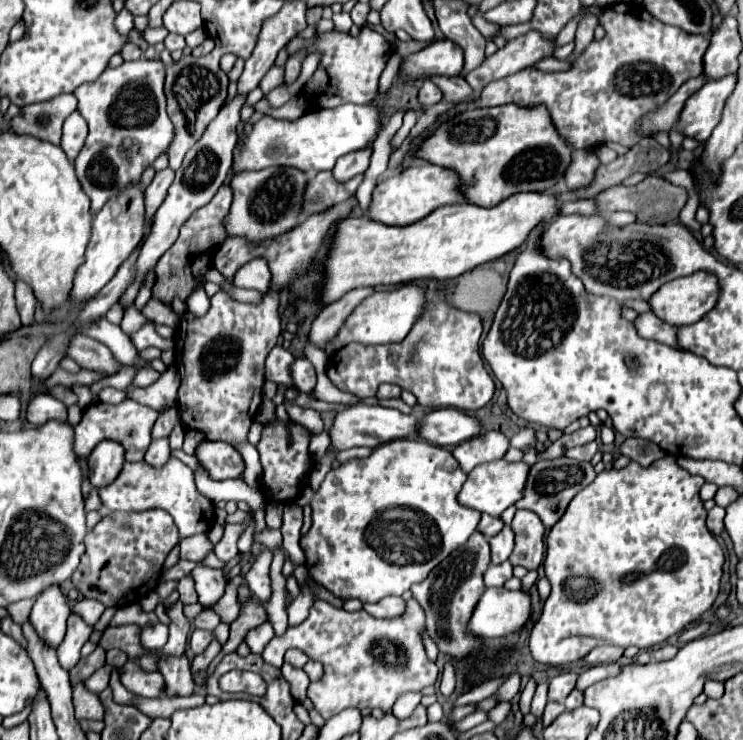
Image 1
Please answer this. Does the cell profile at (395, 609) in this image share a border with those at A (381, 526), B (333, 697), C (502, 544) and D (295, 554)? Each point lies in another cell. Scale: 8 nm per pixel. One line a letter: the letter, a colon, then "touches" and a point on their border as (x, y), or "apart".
A: touches (382, 598)
B: touches (386, 618)
C: apart
D: apart

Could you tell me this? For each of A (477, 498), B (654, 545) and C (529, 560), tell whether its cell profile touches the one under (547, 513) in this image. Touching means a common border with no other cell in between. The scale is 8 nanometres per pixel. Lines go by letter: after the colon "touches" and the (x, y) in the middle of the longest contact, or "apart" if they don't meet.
A: touches (524, 486)
B: touches (572, 499)
C: touches (536, 515)

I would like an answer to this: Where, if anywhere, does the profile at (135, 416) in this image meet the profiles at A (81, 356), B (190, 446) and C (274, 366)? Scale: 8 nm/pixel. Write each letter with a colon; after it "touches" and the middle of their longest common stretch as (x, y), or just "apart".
A: apart
B: apart
C: apart

